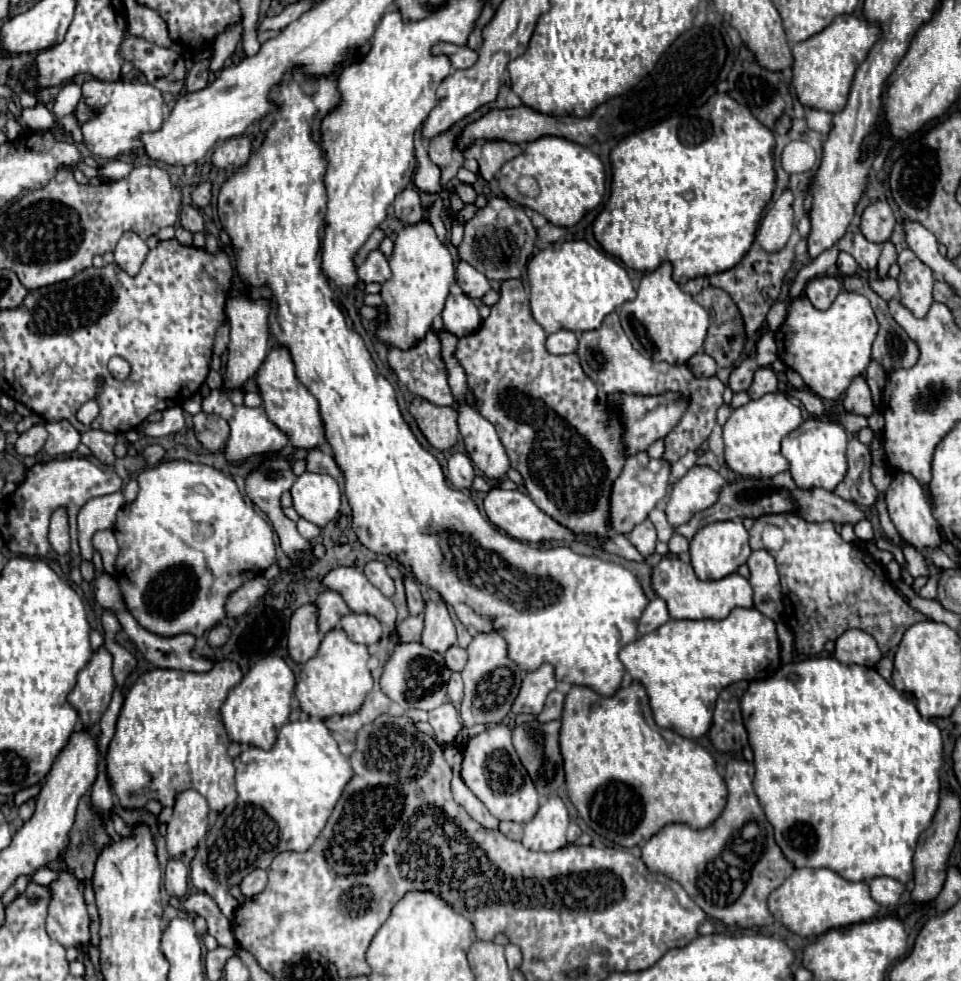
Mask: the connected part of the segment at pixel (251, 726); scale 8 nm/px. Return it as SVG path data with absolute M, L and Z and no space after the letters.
M282 657L260 659L248 675L236 685L222 705L222 721L230 741L248 743L262 749L270 749L280 727L290 715L290 695L294 691L294 673Z

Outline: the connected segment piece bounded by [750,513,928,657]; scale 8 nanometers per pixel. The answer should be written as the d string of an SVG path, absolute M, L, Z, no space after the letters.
M796 513L762 515L756 519L754 527L750 529L750 547L752 549L765 549L762 534L768 523L782 529L783 534L786 535L786 541L782 547L768 552L774 555L776 565L778 565L778 573L780 573L780 581L782 581L782 595L784 595L782 597L784 621L794 635L794 647L798 653L802 653L806 657L816 657L824 649L824 643L828 639L838 639L848 629L862 629L862 631L874 635L880 651L884 655L888 655L888 653L896 651L904 631L910 625L914 625L922 619L928 619L926 615L920 615L918 611L914 611L898 595L898 591L894 589L894 585L886 577L884 565L880 561L876 561L874 557L870 557L868 553L864 553L860 547L846 543L840 537L840 533L836 533L832 521L808 523Z

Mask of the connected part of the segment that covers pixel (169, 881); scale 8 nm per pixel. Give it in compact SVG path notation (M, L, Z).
M170 859L168 869L164 871L164 889L170 897L184 897L188 887L188 869L180 859Z

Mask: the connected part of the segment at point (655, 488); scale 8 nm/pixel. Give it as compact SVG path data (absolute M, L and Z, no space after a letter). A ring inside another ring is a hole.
M636 453L636 455L628 457L624 463L624 469L618 475L618 479L614 481L612 493L610 493L610 511L608 511L610 529L626 535L628 531L632 531L632 527L636 523L642 523L648 517L648 513L656 507L658 499L662 499L666 495L668 479L670 479L670 463L666 463L662 459L650 459L646 453ZM650 461L652 461L652 467L650 467ZM650 473L652 473L652 479L648 477Z

